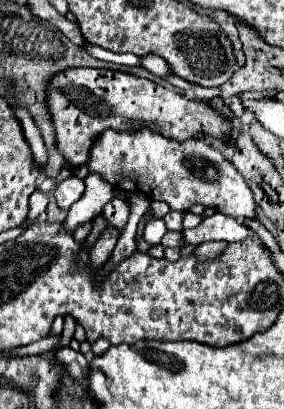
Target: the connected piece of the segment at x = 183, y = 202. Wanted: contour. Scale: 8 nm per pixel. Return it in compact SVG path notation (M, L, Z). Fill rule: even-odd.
M151 128L135 132L103 130L93 144L87 160L89 174L99 174L119 190L143 192L149 200L163 200L171 210L179 212L193 204L203 204L233 218L255 218L253 192L243 176L217 148L205 144L203 138L177 142Z

